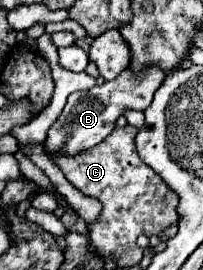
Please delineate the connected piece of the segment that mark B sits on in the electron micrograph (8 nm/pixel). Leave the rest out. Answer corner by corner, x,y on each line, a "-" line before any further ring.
157,65
143,67
141,71
133,71
129,67
113,81
105,81
103,85
95,85
89,91
79,91
79,93
69,95
61,117
49,129
47,141
43,143
45,151
51,155
59,155
59,153
75,155
75,153
81,153
81,151
101,143
101,139
105,139
105,135
109,135
115,129
115,121
117,121
117,117
123,115
123,111
127,111
127,109
145,111
151,105
153,93
159,89
159,85
165,81
165,77
167,77
167,73

